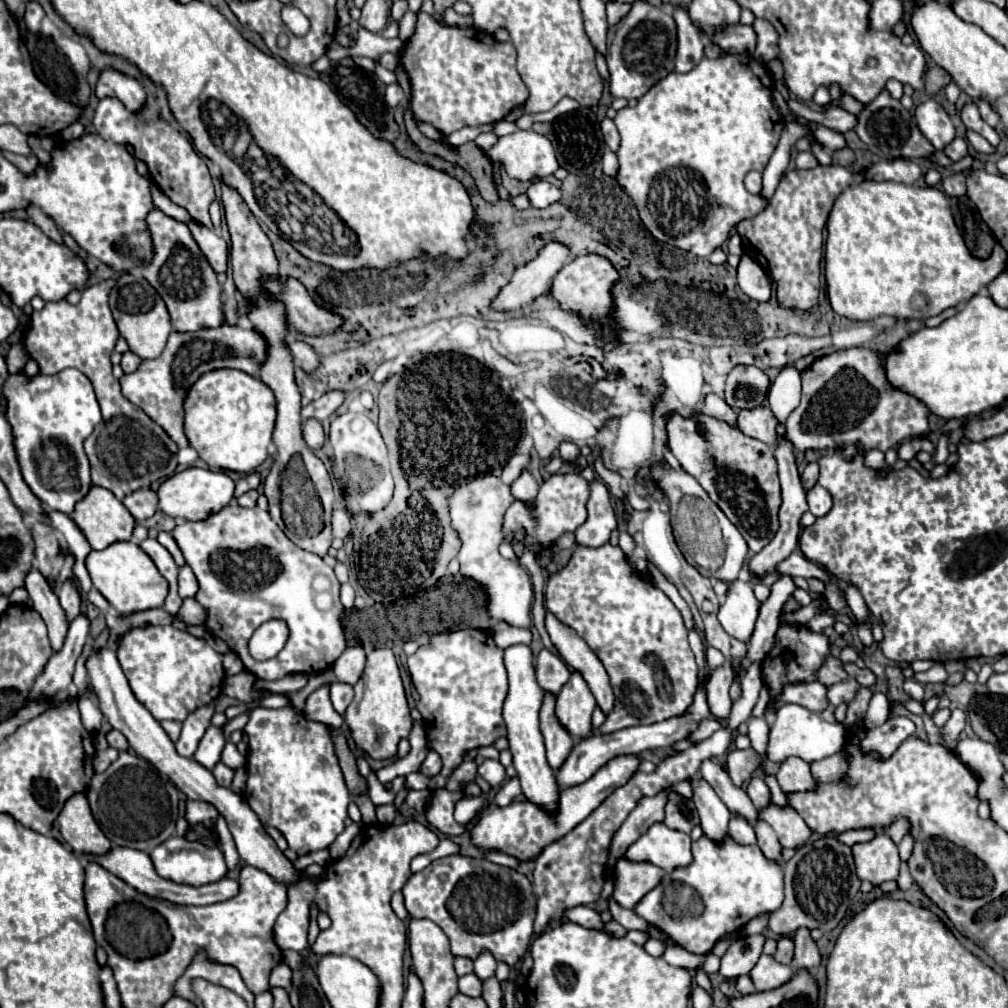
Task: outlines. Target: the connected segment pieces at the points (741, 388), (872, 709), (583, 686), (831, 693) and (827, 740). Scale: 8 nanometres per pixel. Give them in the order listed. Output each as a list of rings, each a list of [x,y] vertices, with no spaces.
[[[736,365],[726,379],[726,403],[732,409],[760,407],[768,393],[768,377],[758,367]]]
[[[874,691],[870,705],[868,705],[868,711],[866,711],[866,727],[872,729],[872,727],[882,725],[888,719],[888,715],[890,715],[888,713],[888,697],[884,693]]]
[[[572,671],[568,683],[560,689],[556,699],[556,717],[570,731],[572,737],[588,737],[592,731],[590,717],[596,709],[596,699],[588,689],[588,683],[578,671]]]
[[[848,677],[846,681],[842,681],[842,683],[836,683],[836,685],[828,685],[828,701],[830,701],[830,705],[840,705],[840,703],[848,703],[848,701],[852,701],[852,697],[856,697],[856,693],[858,693],[858,689],[860,689],[860,685],[852,679],[852,677]]]
[[[786,703],[776,711],[774,721],[770,723],[770,735],[768,735],[768,749],[766,755],[772,761],[782,763],[784,759],[796,755],[802,757],[808,763],[826,759],[834,753],[840,753],[846,741],[846,731],[844,725],[840,723],[826,723],[824,719],[820,719],[818,713],[802,707],[802,705],[794,705],[794,703]]]

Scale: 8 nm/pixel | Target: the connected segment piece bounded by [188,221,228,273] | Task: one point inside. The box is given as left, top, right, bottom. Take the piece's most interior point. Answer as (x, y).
(213, 246)

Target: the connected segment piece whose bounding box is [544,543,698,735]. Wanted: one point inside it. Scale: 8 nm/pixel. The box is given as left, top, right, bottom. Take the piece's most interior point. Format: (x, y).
(634, 629)

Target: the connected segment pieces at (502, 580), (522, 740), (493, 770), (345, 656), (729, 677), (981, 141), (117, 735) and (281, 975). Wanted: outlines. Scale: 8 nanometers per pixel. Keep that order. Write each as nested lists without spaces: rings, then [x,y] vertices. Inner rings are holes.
[[[484,475],[484,477],[474,477],[470,479],[470,483],[462,489],[458,489],[456,493],[452,493],[448,497],[448,511],[450,511],[450,521],[452,521],[452,529],[456,529],[460,541],[462,541],[462,549],[458,553],[458,561],[460,561],[460,573],[466,577],[466,579],[472,579],[476,581],[486,597],[488,597],[488,615],[496,621],[506,621],[508,625],[514,625],[514,627],[522,627],[522,629],[528,629],[532,625],[532,601],[534,601],[534,595],[532,595],[532,583],[530,583],[530,577],[528,573],[520,567],[518,561],[508,561],[504,559],[500,553],[498,553],[498,545],[502,543],[502,519],[504,519],[504,513],[506,509],[510,507],[510,503],[514,501],[512,493],[510,493],[510,487],[504,485],[498,477],[494,475]]]
[[[512,645],[504,649],[504,665],[508,671],[508,683],[510,691],[504,701],[504,721],[508,727],[508,743],[512,751],[512,765],[518,771],[518,779],[522,785],[522,793],[526,795],[528,801],[554,811],[558,803],[558,785],[554,779],[554,771],[546,761],[546,751],[544,751],[544,739],[540,733],[540,723],[538,723],[538,711],[542,705],[542,689],[536,683],[536,673],[534,673],[534,655],[528,645]]]
[[[484,759],[484,763],[478,767],[478,773],[482,775],[482,779],[486,779],[492,787],[498,787],[506,781],[506,773],[504,767],[500,765],[500,761],[496,759]]]
[[[348,647],[332,665],[336,677],[340,683],[348,683],[348,685],[356,685],[356,681],[360,679],[362,671],[364,671],[364,649],[362,647]]]
[[[728,661],[708,673],[708,685],[706,685],[708,707],[716,719],[728,719],[728,715],[730,715],[732,699],[728,695],[728,689],[730,689],[734,677],[736,677],[734,667]]]
[[[968,131],[966,133],[966,139],[972,143],[972,147],[976,149],[976,151],[980,151],[980,153],[994,153],[994,147],[984,139],[984,137],[980,137],[978,133],[974,133],[974,131]]]
[[[110,731],[108,733],[108,745],[110,747],[114,747],[114,749],[118,749],[118,751],[128,751],[128,741],[126,741],[126,737],[120,733],[120,731]]]
[[[280,963],[272,969],[270,973],[270,985],[272,987],[282,987],[282,989],[288,989],[290,987],[290,977],[292,977],[292,971],[288,965]]]

